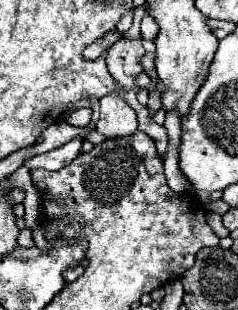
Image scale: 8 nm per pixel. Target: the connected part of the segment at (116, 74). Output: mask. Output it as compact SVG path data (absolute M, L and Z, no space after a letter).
M120 39L116 41L108 51L106 51L106 63L108 63L108 71L114 77L114 81L120 87L134 87L136 85L136 75L142 71L140 67L140 59L144 55L144 47L142 41L128 41L128 39Z

